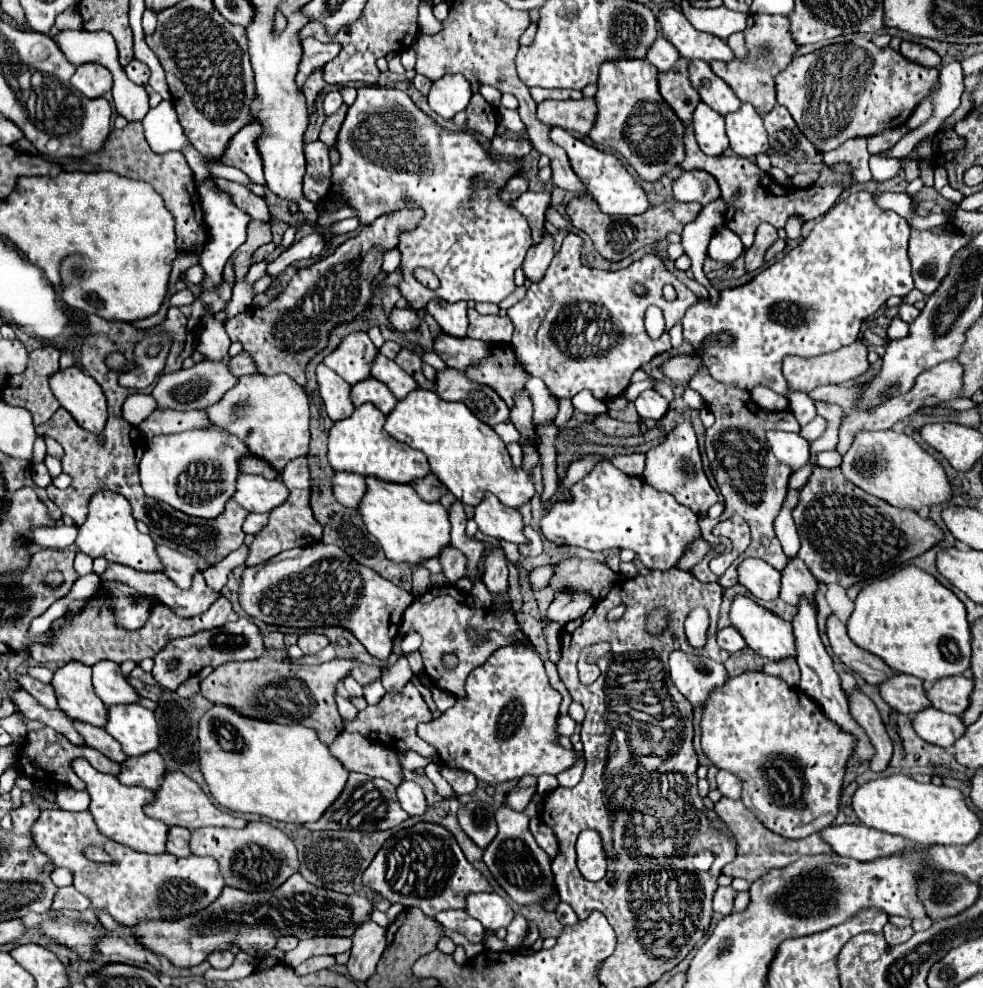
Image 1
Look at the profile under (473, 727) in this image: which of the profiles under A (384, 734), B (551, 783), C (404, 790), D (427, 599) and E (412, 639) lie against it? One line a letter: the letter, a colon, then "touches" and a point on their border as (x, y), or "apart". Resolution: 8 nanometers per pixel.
A: touches (422, 738)
B: touches (547, 774)
C: apart
D: touches (464, 686)
E: apart

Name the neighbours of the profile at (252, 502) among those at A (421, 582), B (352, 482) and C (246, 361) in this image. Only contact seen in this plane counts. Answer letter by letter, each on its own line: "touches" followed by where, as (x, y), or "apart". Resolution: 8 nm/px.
A: apart
B: apart
C: apart

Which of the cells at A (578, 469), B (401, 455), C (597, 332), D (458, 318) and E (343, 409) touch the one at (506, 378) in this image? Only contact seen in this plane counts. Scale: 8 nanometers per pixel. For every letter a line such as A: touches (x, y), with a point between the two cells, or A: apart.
A: apart
B: apart
C: touches (519, 362)
D: apart
E: apart

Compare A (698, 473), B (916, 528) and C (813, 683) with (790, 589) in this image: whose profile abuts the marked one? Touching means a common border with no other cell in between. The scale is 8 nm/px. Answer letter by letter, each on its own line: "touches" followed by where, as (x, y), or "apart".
A: apart
B: touches (808, 569)
C: touches (806, 601)

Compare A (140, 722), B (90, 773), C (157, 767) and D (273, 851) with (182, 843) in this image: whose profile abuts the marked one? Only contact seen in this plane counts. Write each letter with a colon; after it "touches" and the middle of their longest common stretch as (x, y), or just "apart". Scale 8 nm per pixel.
A: apart
B: touches (167, 839)
C: apart
D: touches (189, 843)

